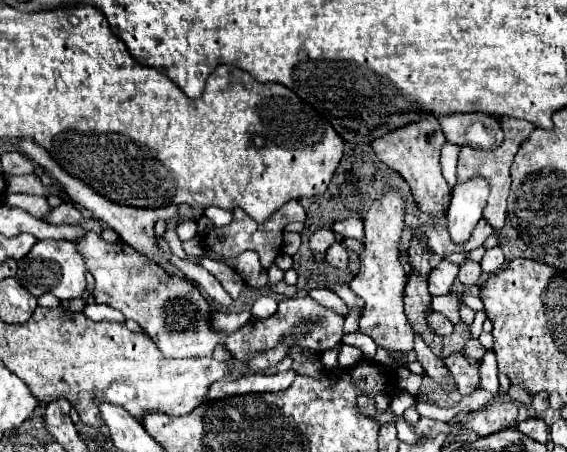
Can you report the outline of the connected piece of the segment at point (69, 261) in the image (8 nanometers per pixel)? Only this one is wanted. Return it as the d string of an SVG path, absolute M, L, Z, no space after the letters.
M44 239L44 241L38 241L30 249L30 253L18 261L16 277L36 297L44 293L52 293L58 299L74 299L86 291L86 273L88 273L86 261L72 241Z

